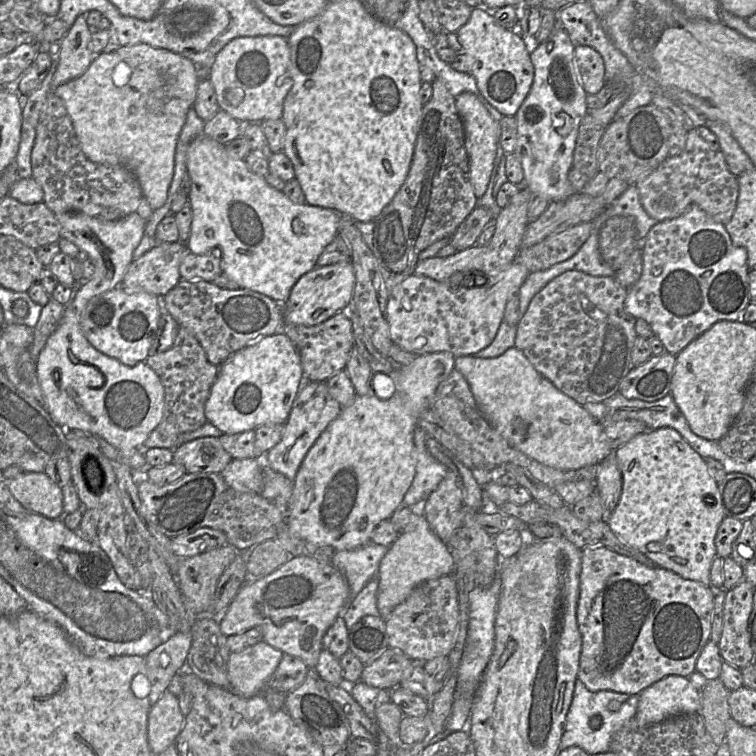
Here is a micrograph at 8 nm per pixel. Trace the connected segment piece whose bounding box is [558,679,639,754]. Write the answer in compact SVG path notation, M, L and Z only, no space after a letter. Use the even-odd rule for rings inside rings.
M577 679L572 701L565 717L564 730L558 746L558 752L570 746L578 746L589 754L608 752L613 734L634 717L638 702L639 695L629 696L624 693L608 690L591 692ZM613 699L622 702L621 708L614 712L608 709L608 703ZM593 716L600 716L602 719L601 725L595 730L589 726L589 720Z

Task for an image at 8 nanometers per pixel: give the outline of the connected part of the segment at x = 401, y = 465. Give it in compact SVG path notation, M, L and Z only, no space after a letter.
M447 351L417 355L412 363L399 369L394 369L390 374L394 381L395 390L389 399L379 399L372 389L372 383L369 383L369 393L367 395L356 396L351 404L342 408L340 415L328 425L309 449L293 480L292 495L286 510L286 524L291 535L316 546L332 547L336 552L354 550L372 542L371 535L375 527L381 521L390 519L392 514L403 505L404 496L409 490L416 472L414 433L418 426L417 420L421 412L430 407L431 399L438 386L455 369L455 358L452 353Z

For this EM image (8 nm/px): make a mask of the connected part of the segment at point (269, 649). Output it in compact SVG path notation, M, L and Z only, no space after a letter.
M262 640L240 652L230 653L227 672L233 693L244 698L263 695L272 709L285 710L287 693L266 689L283 656L283 652Z

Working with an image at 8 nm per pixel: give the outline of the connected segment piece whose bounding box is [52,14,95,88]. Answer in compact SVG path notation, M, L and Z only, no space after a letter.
M86 14L79 15L59 44L59 61L52 80L52 87L81 76L90 66L95 55L88 49L92 36Z

